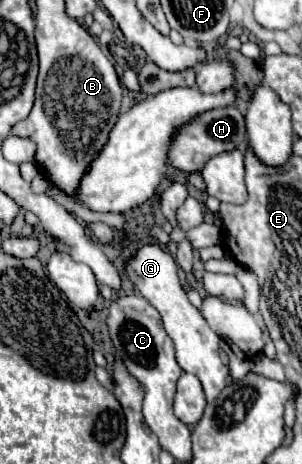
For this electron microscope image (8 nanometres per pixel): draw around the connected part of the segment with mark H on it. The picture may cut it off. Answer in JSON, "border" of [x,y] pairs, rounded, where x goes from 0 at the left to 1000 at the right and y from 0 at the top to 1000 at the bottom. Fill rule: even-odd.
{"border":[[[762,226],[762,231],[728,231],[728,235],[695,235],[682,244],[662,244],[623,265],[609,265],[596,278],[583,278],[556,313],[556,347],[583,364],[636,373],[636,369],[662,369],[695,338],[768,321],[808,325],[808,317],[815,317],[808,252],[781,231]]]}

